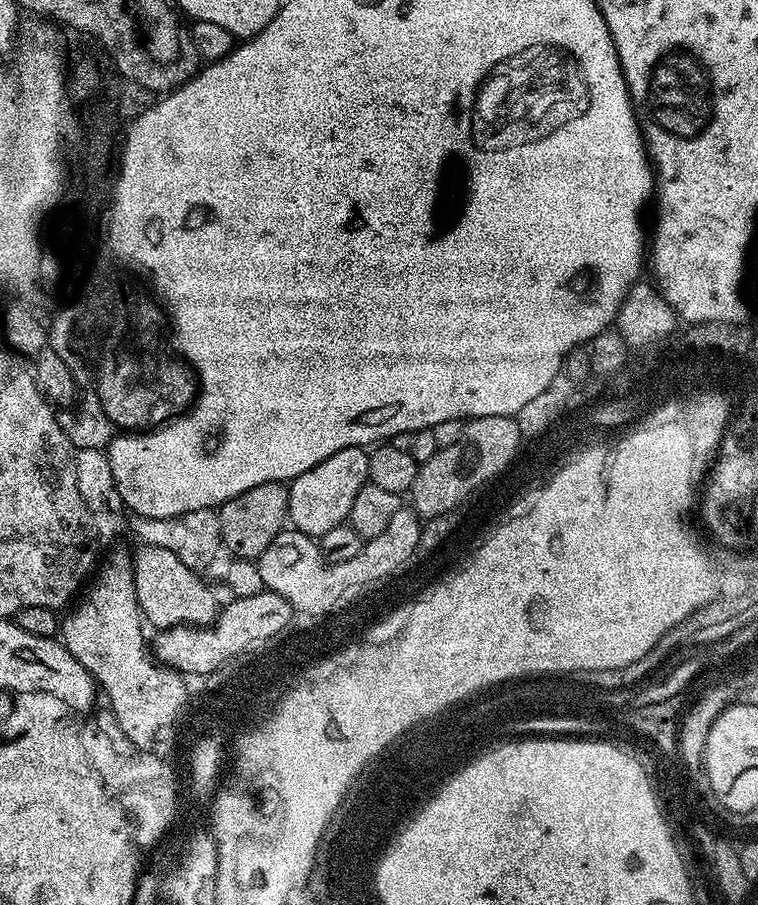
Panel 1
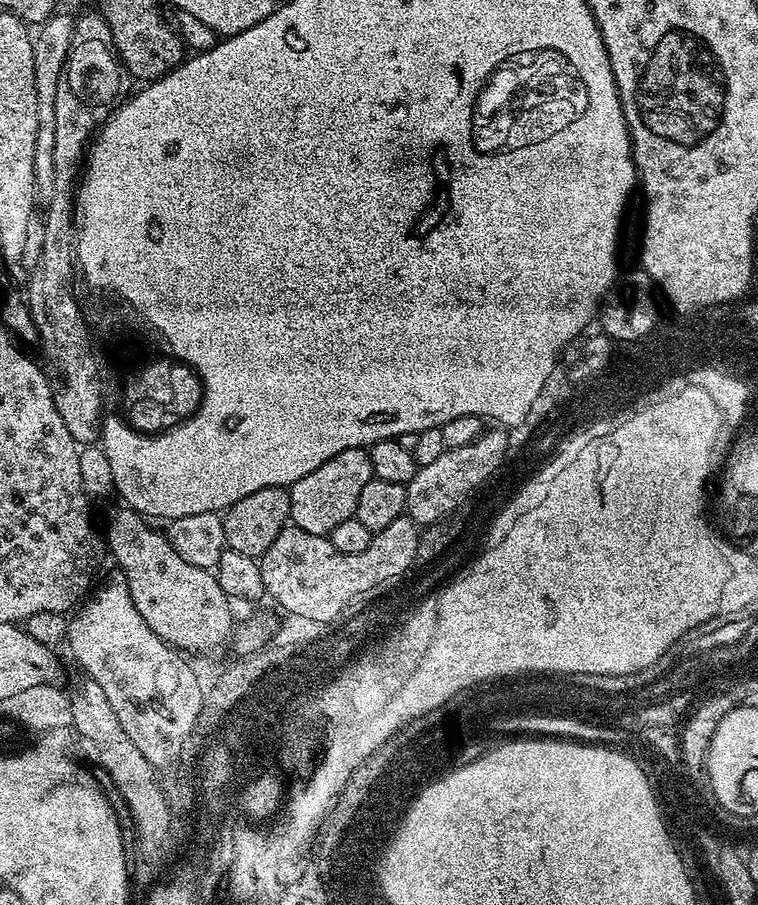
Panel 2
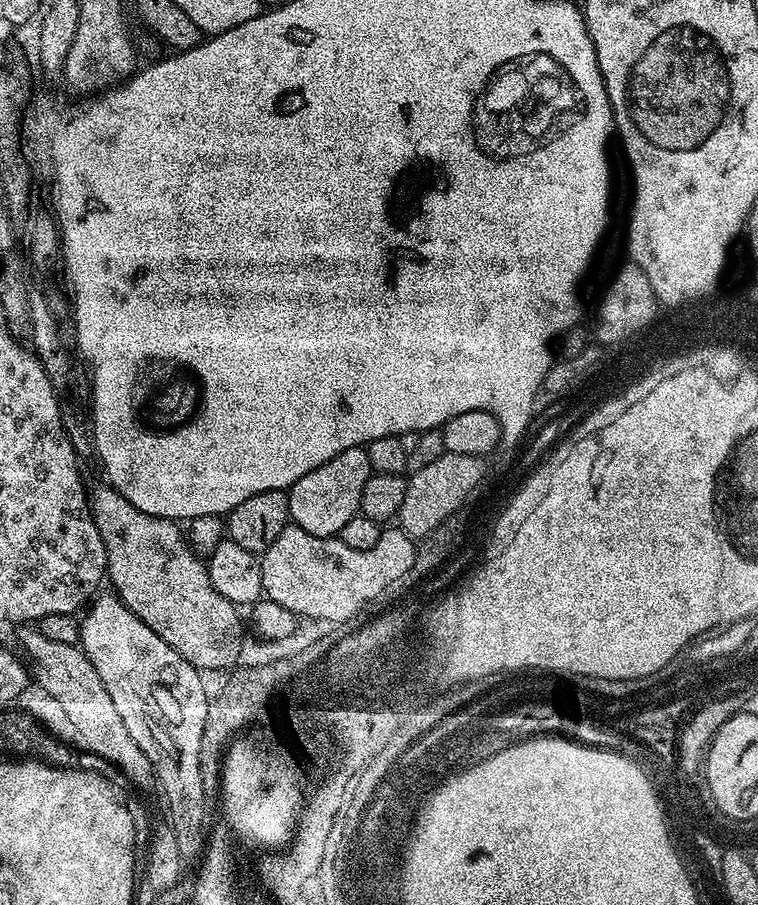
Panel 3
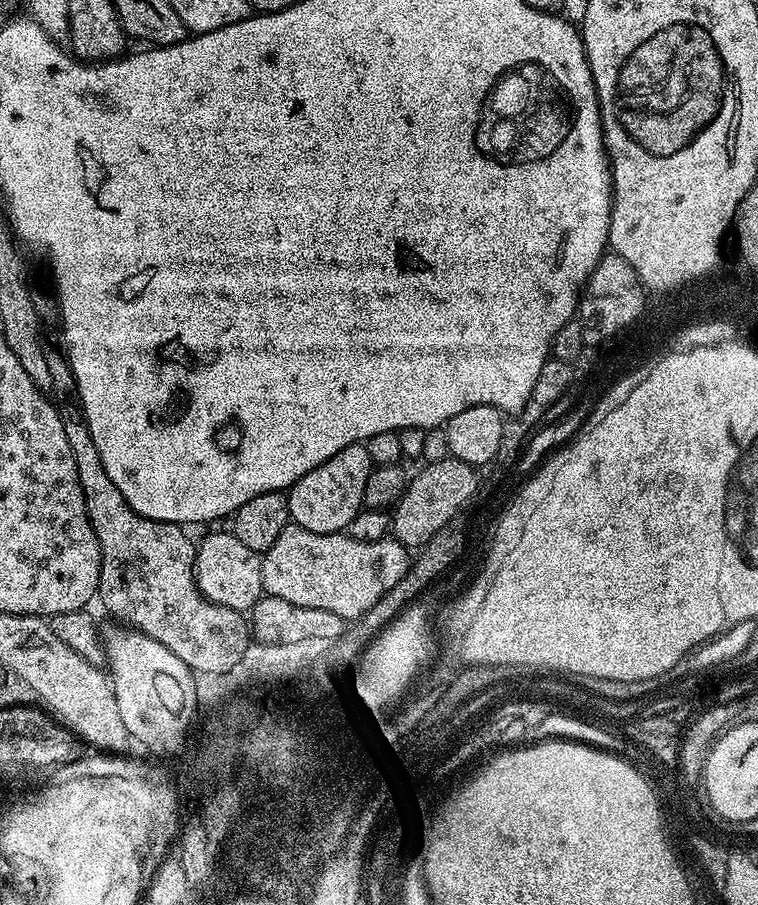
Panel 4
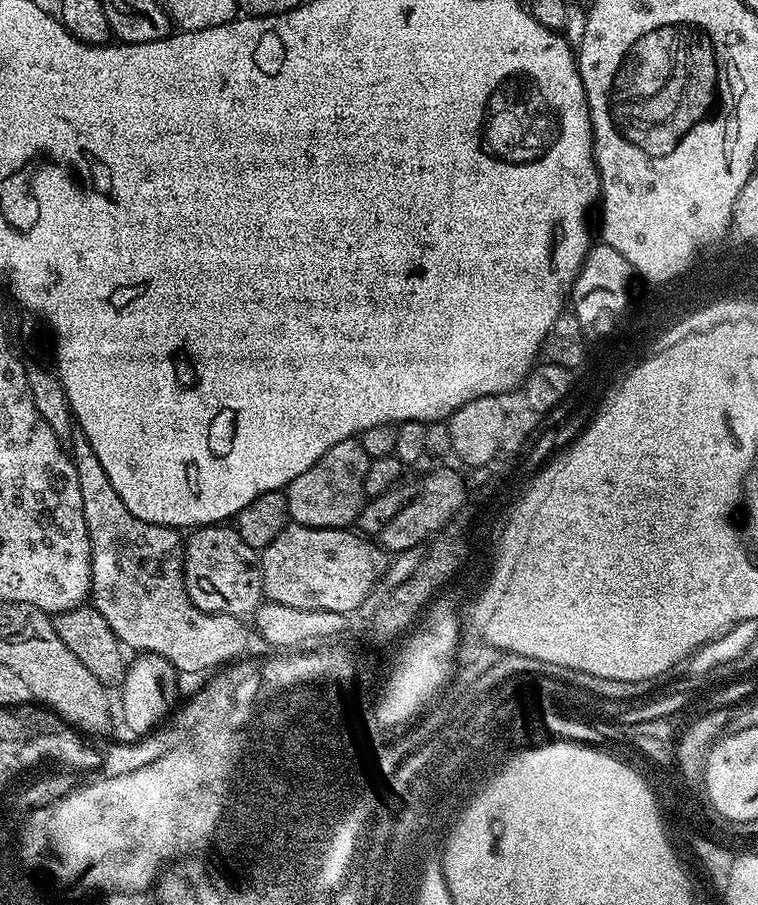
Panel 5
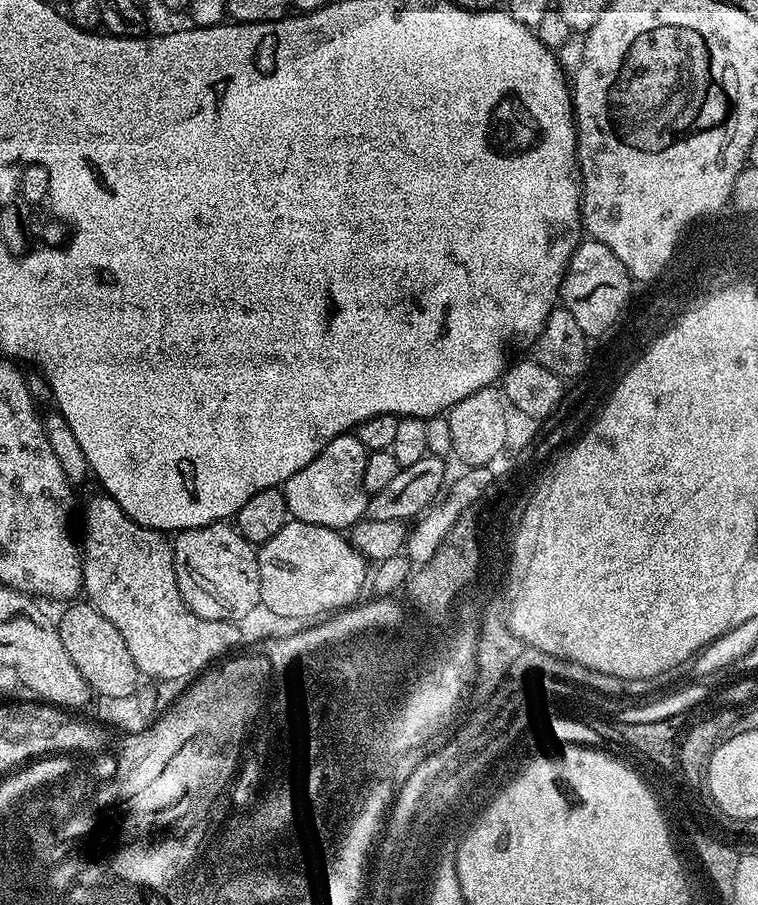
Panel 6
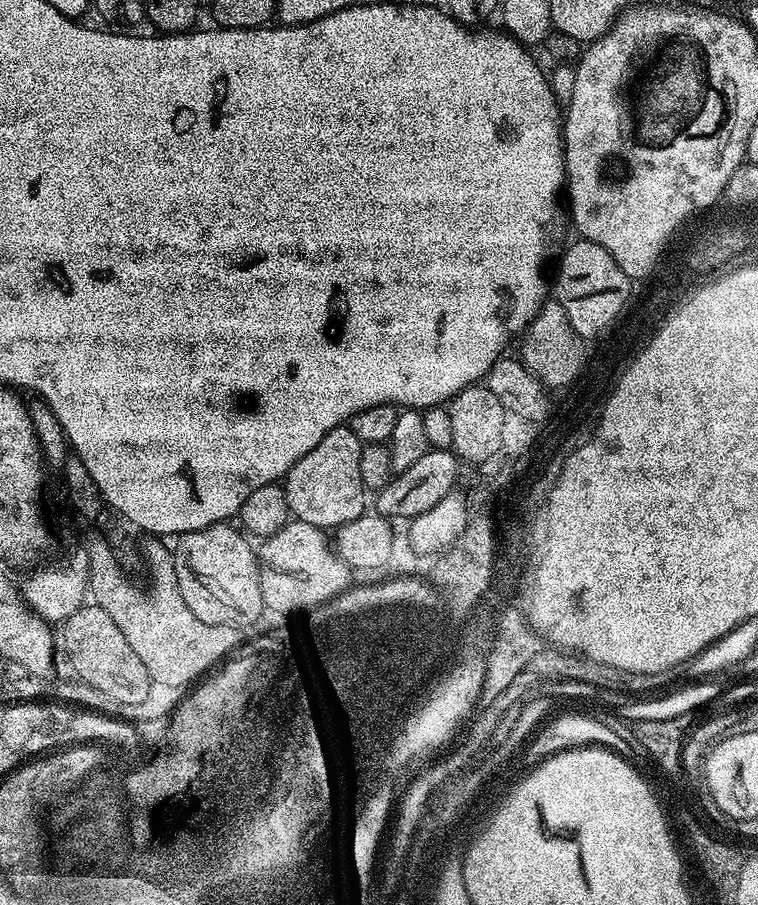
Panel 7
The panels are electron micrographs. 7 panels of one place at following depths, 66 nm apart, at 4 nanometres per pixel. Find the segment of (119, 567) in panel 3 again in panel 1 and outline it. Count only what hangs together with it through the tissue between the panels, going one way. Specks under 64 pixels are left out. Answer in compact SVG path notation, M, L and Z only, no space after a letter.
M145 544L137 547L132 557L134 590L138 598L140 615L153 624L153 629L173 628L179 624L208 626L215 621L221 607L212 588L201 573L186 566L170 550Z

